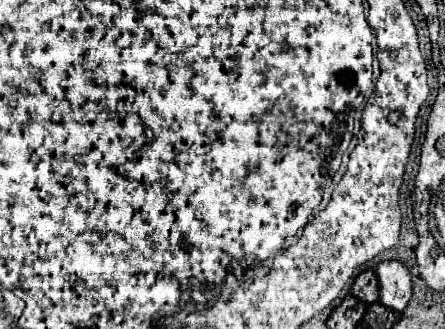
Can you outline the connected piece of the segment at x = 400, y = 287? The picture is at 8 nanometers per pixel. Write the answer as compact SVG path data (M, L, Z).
M381 261L375 275L379 281L379 301L393 311L403 311L411 299L411 277L407 267L399 261Z

